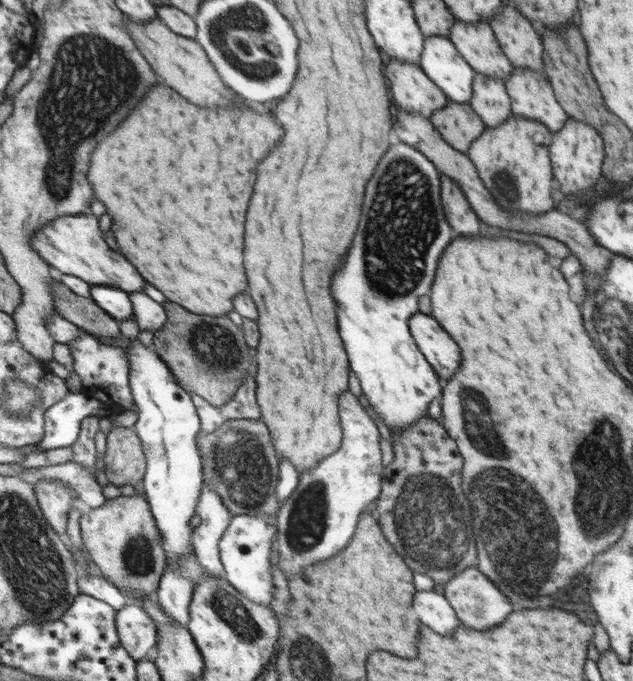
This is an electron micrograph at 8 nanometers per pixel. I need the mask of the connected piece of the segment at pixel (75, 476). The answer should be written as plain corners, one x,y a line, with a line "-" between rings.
75,462
50,465
43,468
30,468
25,472
16,475
20,480
35,483
37,480
56,478
68,484
79,498
91,508
102,505
106,498
101,488
93,477
92,473
87,472
83,466

